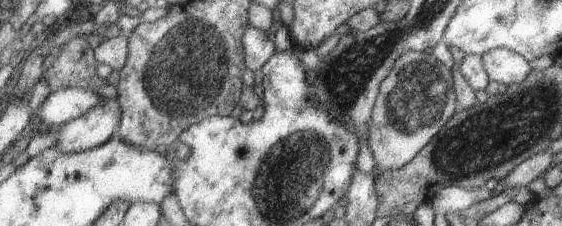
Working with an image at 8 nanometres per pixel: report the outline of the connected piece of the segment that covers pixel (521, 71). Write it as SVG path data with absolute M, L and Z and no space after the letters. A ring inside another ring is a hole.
M492 48L480 57L489 79L506 86L521 82L532 70L523 57L506 48Z

